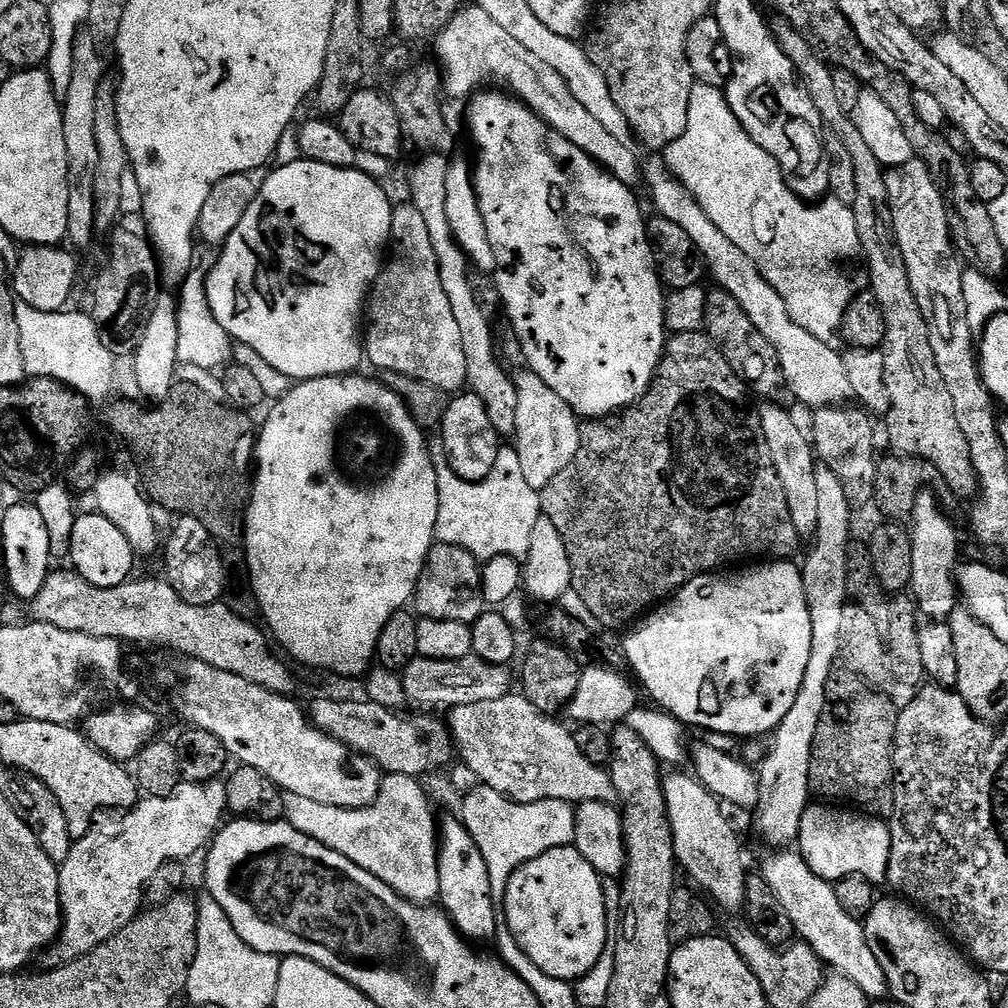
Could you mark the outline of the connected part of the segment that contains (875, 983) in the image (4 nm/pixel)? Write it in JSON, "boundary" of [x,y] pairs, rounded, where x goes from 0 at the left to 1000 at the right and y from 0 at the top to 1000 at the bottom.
{"boundary":[[[770,843],[767,849],[758,853],[756,868],[758,873],[772,887],[772,895],[776,895],[780,907],[784,907],[784,915],[788,915],[790,929],[802,937],[816,952],[826,965],[843,970],[851,982],[860,988],[862,993],[869,994],[882,987],[879,966],[875,966],[875,958],[871,958],[871,950],[859,935],[857,918],[854,914],[843,911],[839,903],[831,895],[828,880],[822,874],[808,867],[798,850],[790,843]]]}

